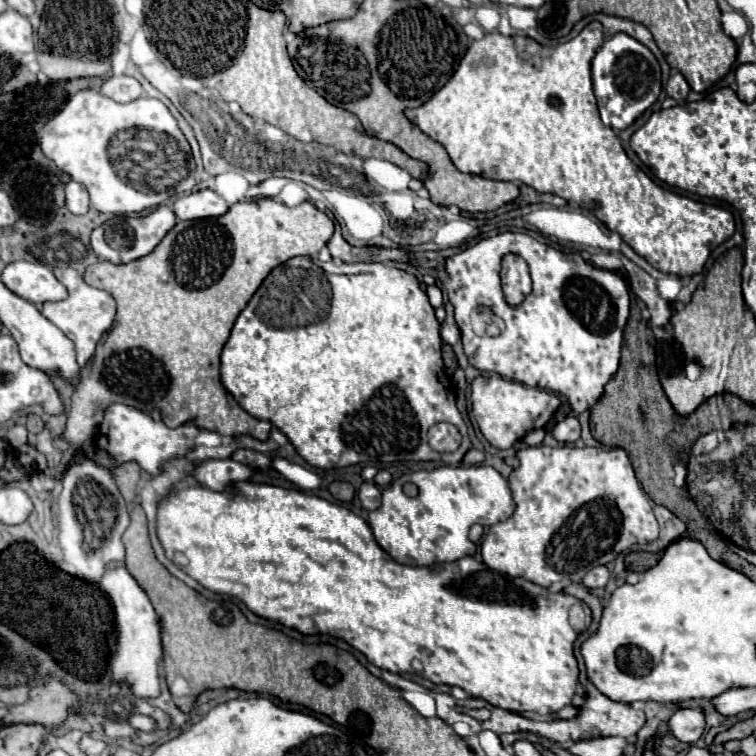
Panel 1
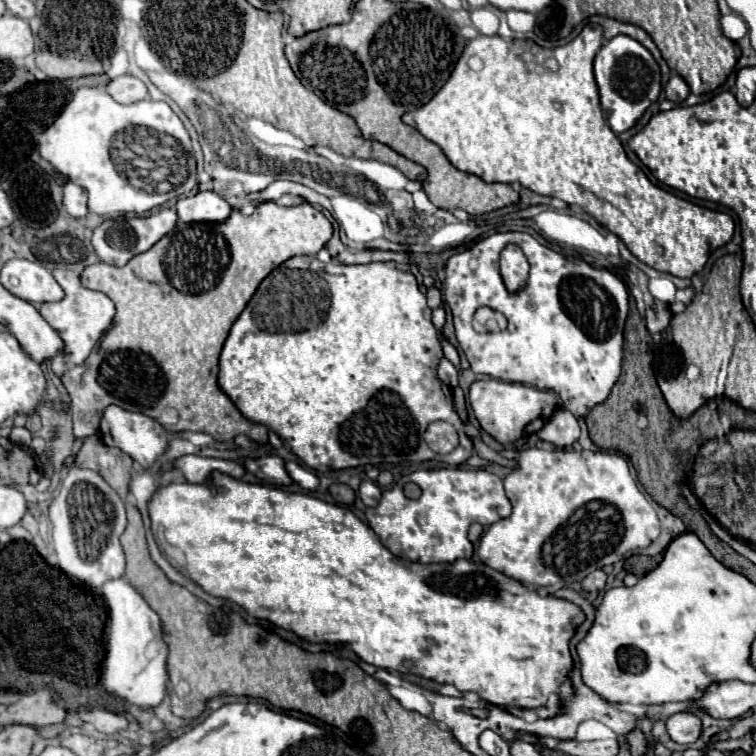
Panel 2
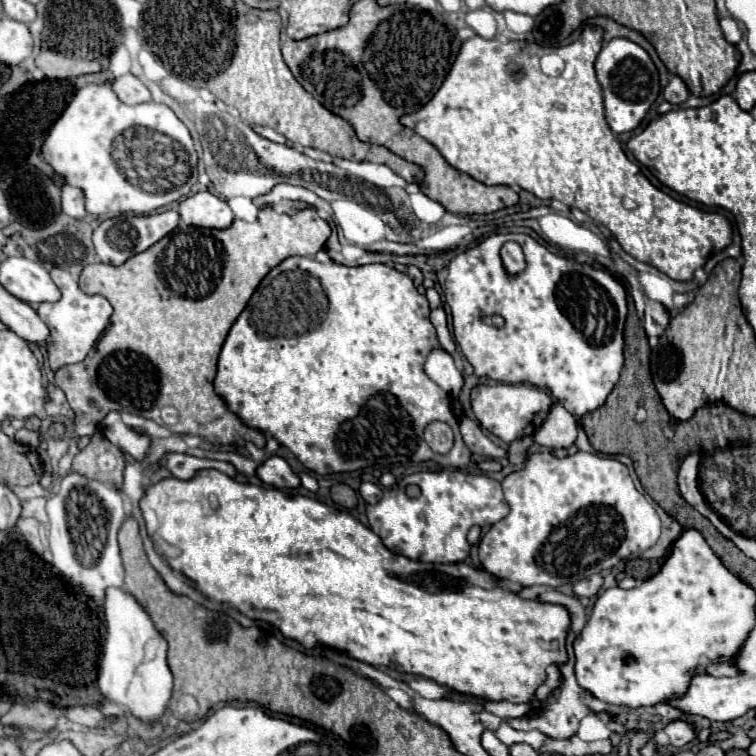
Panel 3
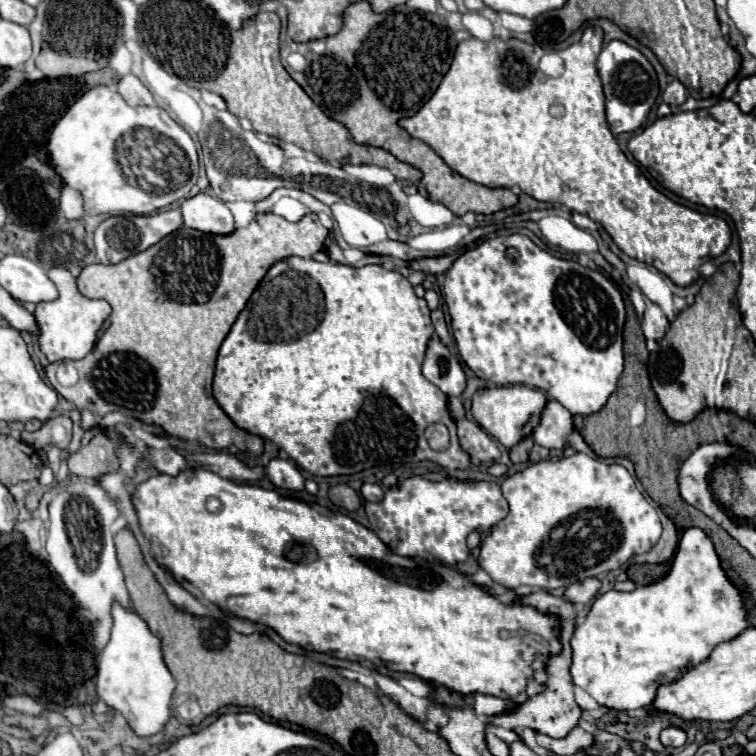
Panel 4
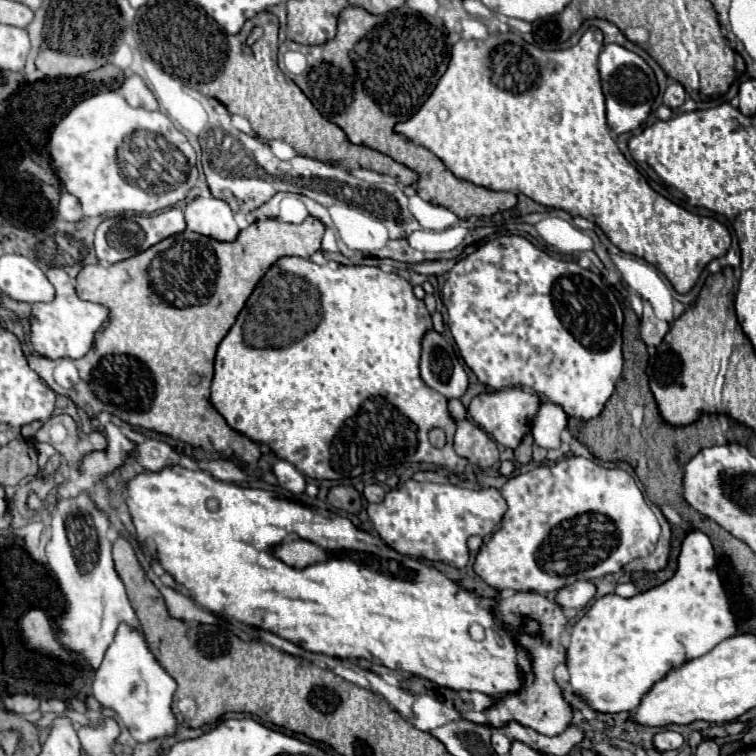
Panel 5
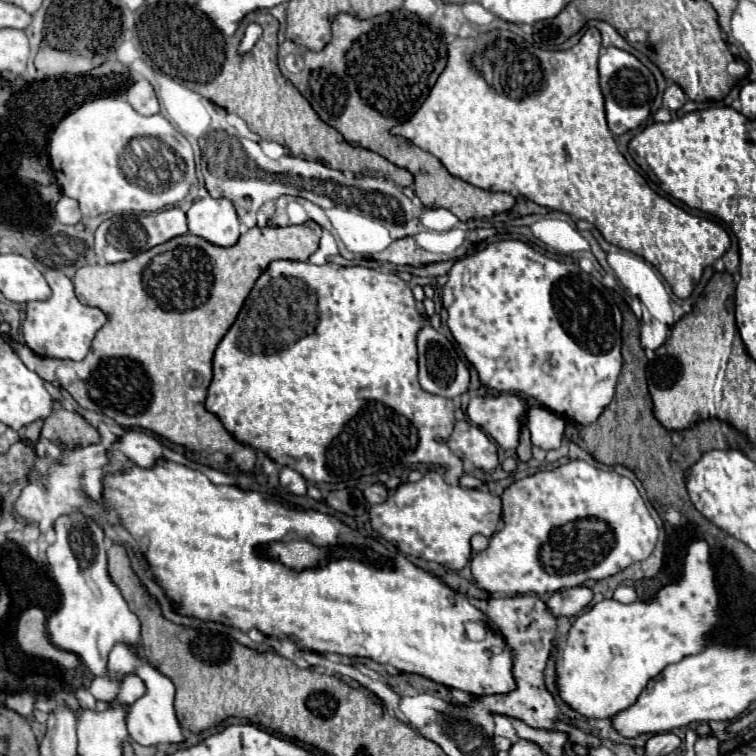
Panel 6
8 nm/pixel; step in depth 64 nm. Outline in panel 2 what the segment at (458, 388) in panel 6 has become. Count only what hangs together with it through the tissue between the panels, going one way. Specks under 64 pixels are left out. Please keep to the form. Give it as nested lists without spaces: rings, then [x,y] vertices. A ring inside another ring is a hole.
[[[440,358],[440,362],[436,364],[436,376],[440,382],[444,382],[450,388],[458,386],[458,370],[448,358]]]

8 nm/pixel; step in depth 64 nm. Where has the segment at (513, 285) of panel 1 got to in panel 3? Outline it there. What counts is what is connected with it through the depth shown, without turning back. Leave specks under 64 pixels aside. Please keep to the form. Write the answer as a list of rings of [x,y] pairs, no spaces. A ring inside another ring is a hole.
[[[508,242],[504,248],[502,248],[502,262],[506,266],[506,270],[510,274],[514,272],[520,272],[526,264],[524,264],[524,256],[522,256],[522,248],[514,242]]]

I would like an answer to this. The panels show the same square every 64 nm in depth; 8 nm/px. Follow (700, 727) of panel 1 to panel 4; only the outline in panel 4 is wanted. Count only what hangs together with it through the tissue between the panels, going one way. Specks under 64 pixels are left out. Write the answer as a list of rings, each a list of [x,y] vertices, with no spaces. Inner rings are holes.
[[[666,728],[660,732],[660,742],[664,746],[674,746],[680,748],[686,744],[686,734],[680,728]]]

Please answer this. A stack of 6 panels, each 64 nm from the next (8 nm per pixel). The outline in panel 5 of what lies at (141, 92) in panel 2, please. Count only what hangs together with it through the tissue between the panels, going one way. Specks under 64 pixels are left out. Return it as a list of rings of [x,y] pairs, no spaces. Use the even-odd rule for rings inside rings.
[[[130,76],[126,78],[126,82],[120,88],[122,96],[126,98],[126,102],[134,108],[142,106],[144,110],[158,110],[158,102],[154,98],[154,94],[150,92],[150,88],[146,86],[146,82],[140,76]]]

